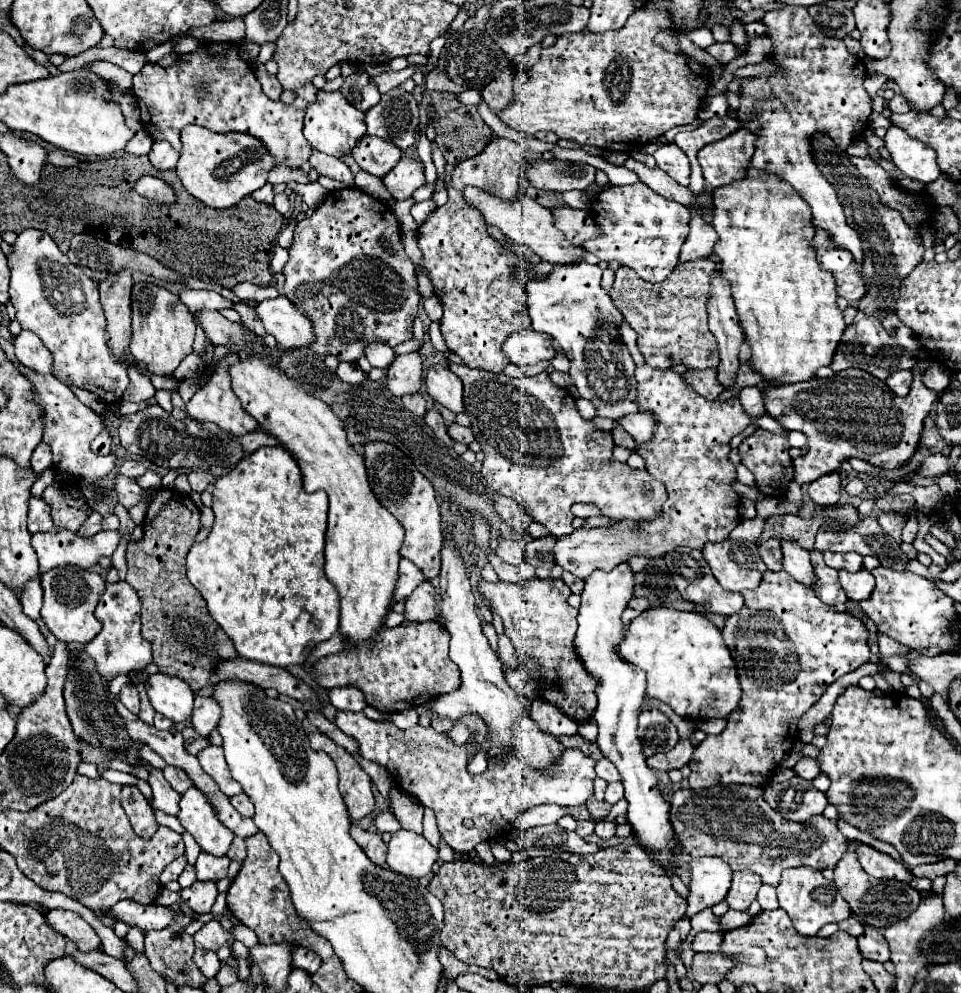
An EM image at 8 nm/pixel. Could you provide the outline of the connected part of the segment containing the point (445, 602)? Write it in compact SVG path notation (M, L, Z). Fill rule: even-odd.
M446 534L446 538L450 538L450 540L446 540L446 544L444 544L444 548L442 548L442 570L440 570L440 598L442 598L442 602L440 602L440 616L446 618L446 630L452 634L452 640L450 640L450 658L452 658L452 662L458 664L458 668L460 668L460 672L462 672L462 684L460 684L458 690L454 690L454 692L450 692L450 694L438 696L438 700L434 700L434 702L428 704L428 706L432 706L434 714L438 714L438 716L442 716L442 718L448 718L453 722L459 720L464 714L468 714L468 712L482 716L484 722L488 724L490 736L492 736L492 746L488 748L488 754L490 754L490 756L498 756L498 754L504 752L506 746L512 744L512 738L514 738L514 722L518 720L520 710L522 710L526 704L530 704L530 702L528 702L526 698L518 696L518 694L508 686L508 682L506 682L506 678L504 678L504 672L502 672L502 662L500 662L500 658L496 656L496 652L490 648L486 636L482 634L482 624L480 624L480 618L476 616L476 604L474 604L472 586L470 586L470 576L468 576L468 572L466 572L466 562L464 562L464 558L462 558L462 554L460 554L460 550L458 550L458 546L456 546L456 542L454 542L454 536L452 536L452 534Z

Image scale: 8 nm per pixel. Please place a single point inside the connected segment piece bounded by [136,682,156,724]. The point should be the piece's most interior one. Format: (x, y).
(147, 711)

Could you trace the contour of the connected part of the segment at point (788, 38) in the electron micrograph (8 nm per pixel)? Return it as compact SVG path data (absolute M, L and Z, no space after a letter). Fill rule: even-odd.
M782 4L782 10L770 10L762 22L768 26L766 34L776 46L772 58L784 68L786 76L754 76L752 82L742 84L738 120L744 128L758 134L752 166L788 182L802 196L812 210L812 226L824 230L836 246L852 252L858 274L866 282L862 240L848 226L836 190L812 160L808 142L814 132L826 132L840 150L846 150L864 134L872 112L872 98L864 90L864 62L850 54L842 40L822 34L804 6Z

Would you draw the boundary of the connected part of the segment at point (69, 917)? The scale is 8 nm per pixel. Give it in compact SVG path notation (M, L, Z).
M46 910L46 920L48 924L54 926L60 934L64 934L68 940L76 944L80 952L98 952L102 950L102 942L94 928L80 918L76 912L68 910Z

